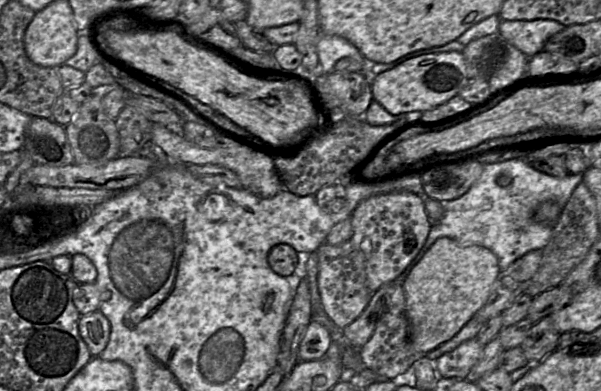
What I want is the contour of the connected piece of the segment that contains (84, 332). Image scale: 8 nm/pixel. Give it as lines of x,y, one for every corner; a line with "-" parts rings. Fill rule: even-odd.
99,311
83,315
78,323
79,334
86,343
92,356
98,356
107,346
110,323

